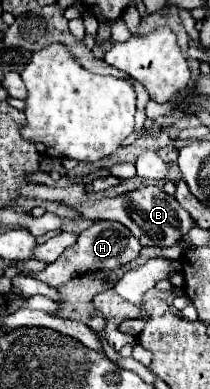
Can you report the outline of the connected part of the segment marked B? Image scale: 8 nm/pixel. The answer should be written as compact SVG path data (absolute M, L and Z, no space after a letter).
M26 185L22 187L20 195L24 197L40 197L40 199L48 199L48 201L66 201L70 207L74 207L76 211L80 211L84 217L88 219L108 219L108 221L118 221L124 227L128 227L142 245L152 245L152 247L172 247L176 245L192 227L194 227L194 219L190 219L190 215L186 215L186 211L180 207L180 203L168 195L162 187L156 185L148 185L142 189L136 189L132 193L120 195L120 197L104 197L100 201L90 201L88 199L88 191L82 185L70 185L70 187L48 187L48 185Z

